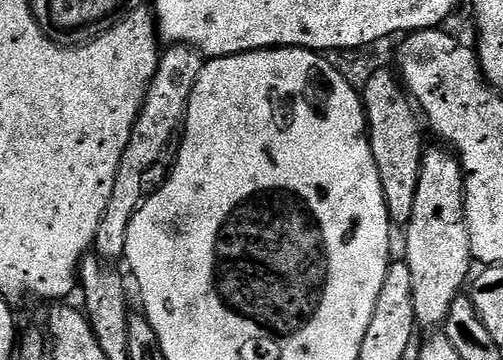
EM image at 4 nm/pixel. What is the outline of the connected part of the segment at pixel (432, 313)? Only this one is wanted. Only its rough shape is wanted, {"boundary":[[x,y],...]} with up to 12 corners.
{"boundary":[[425,149],[403,261],[420,328],[443,327],[474,266],[464,169]]}

